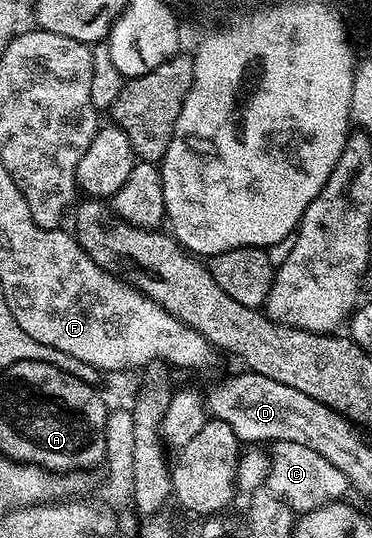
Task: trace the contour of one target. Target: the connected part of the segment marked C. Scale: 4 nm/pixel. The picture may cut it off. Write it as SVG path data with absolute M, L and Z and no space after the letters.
M275 442L268 447L267 455L269 457L267 488L276 498L282 498L298 515L317 510L329 502L340 502L346 497L345 493L350 493L351 487L347 476L343 476L343 472L339 472L339 468L331 464L331 460L319 456L319 452L311 452L311 448L303 448L303 444Z

